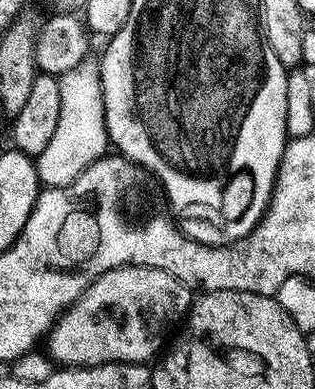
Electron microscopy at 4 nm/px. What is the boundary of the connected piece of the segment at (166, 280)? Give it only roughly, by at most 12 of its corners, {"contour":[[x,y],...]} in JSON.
{"contour":[[168,271],[95,276],[50,332],[69,368],[147,364],[190,310]]}

